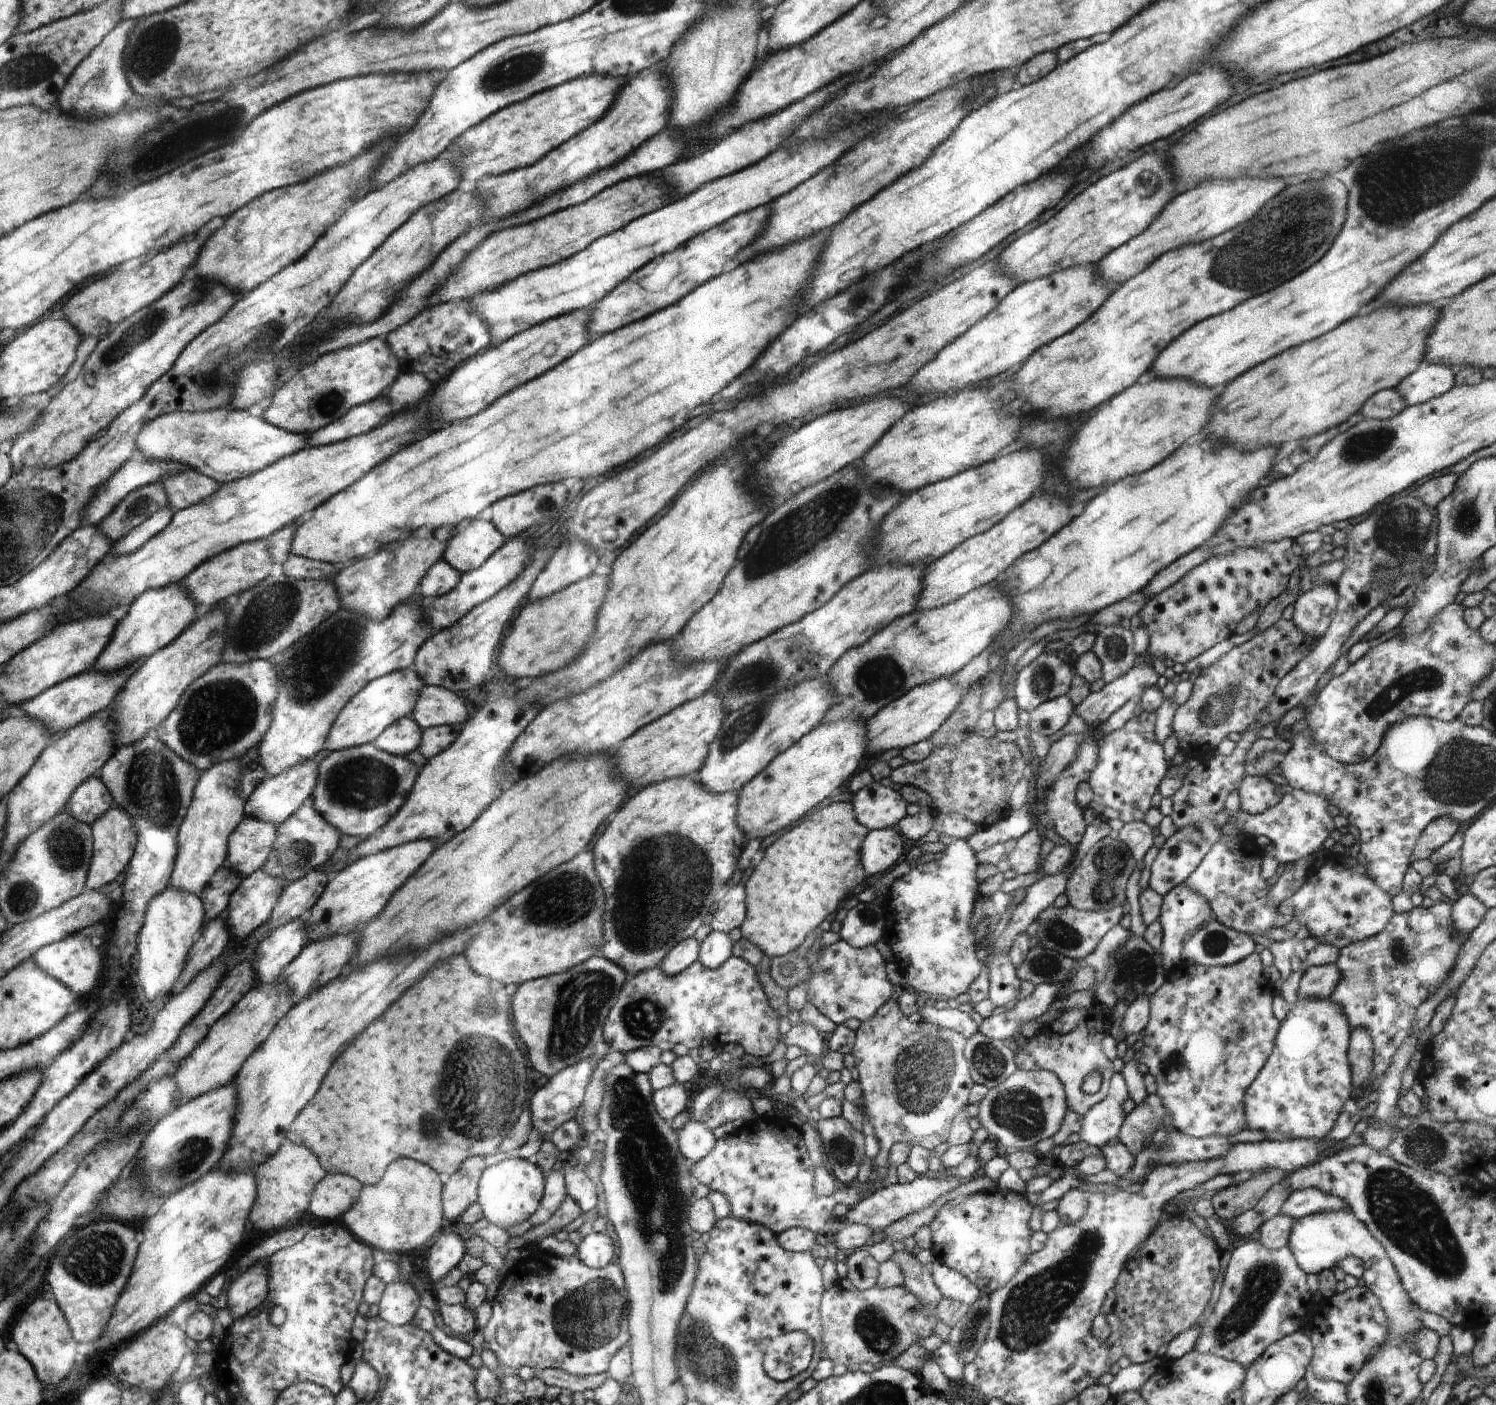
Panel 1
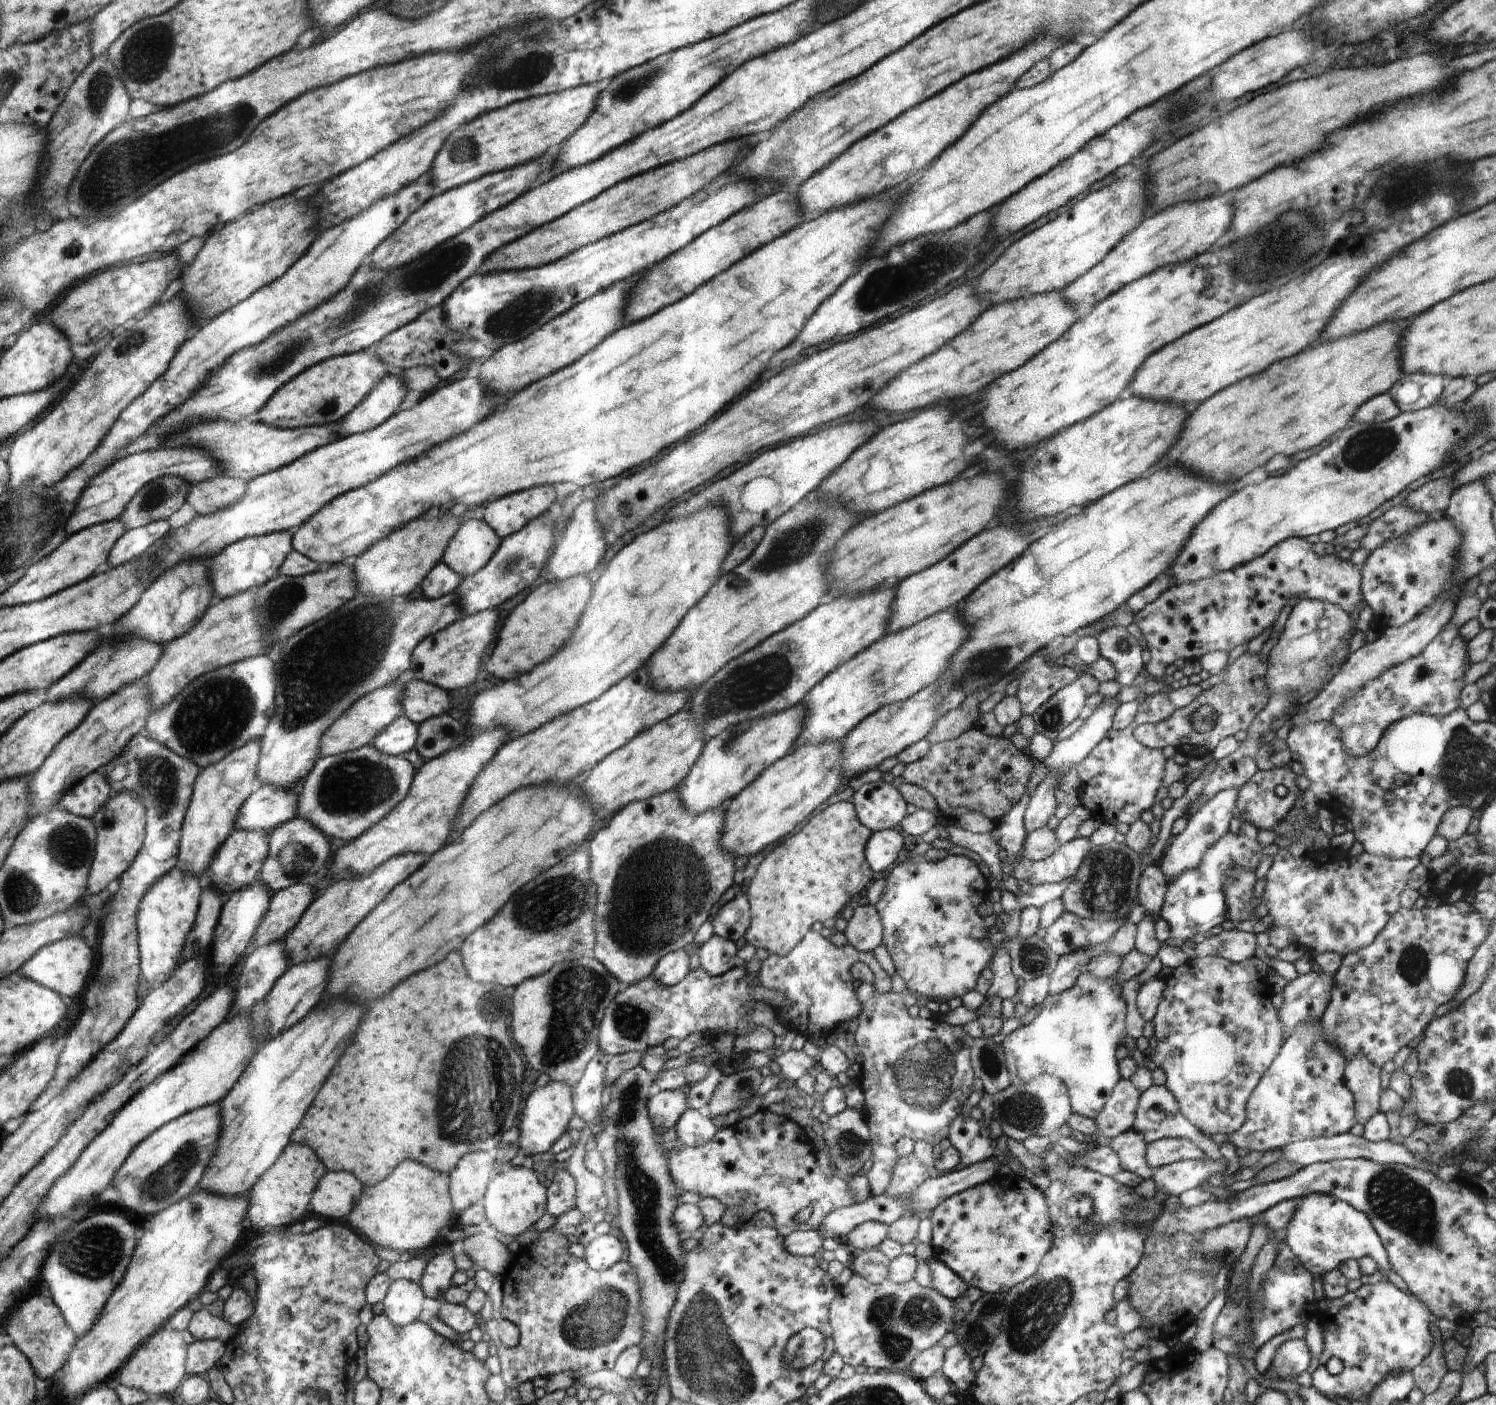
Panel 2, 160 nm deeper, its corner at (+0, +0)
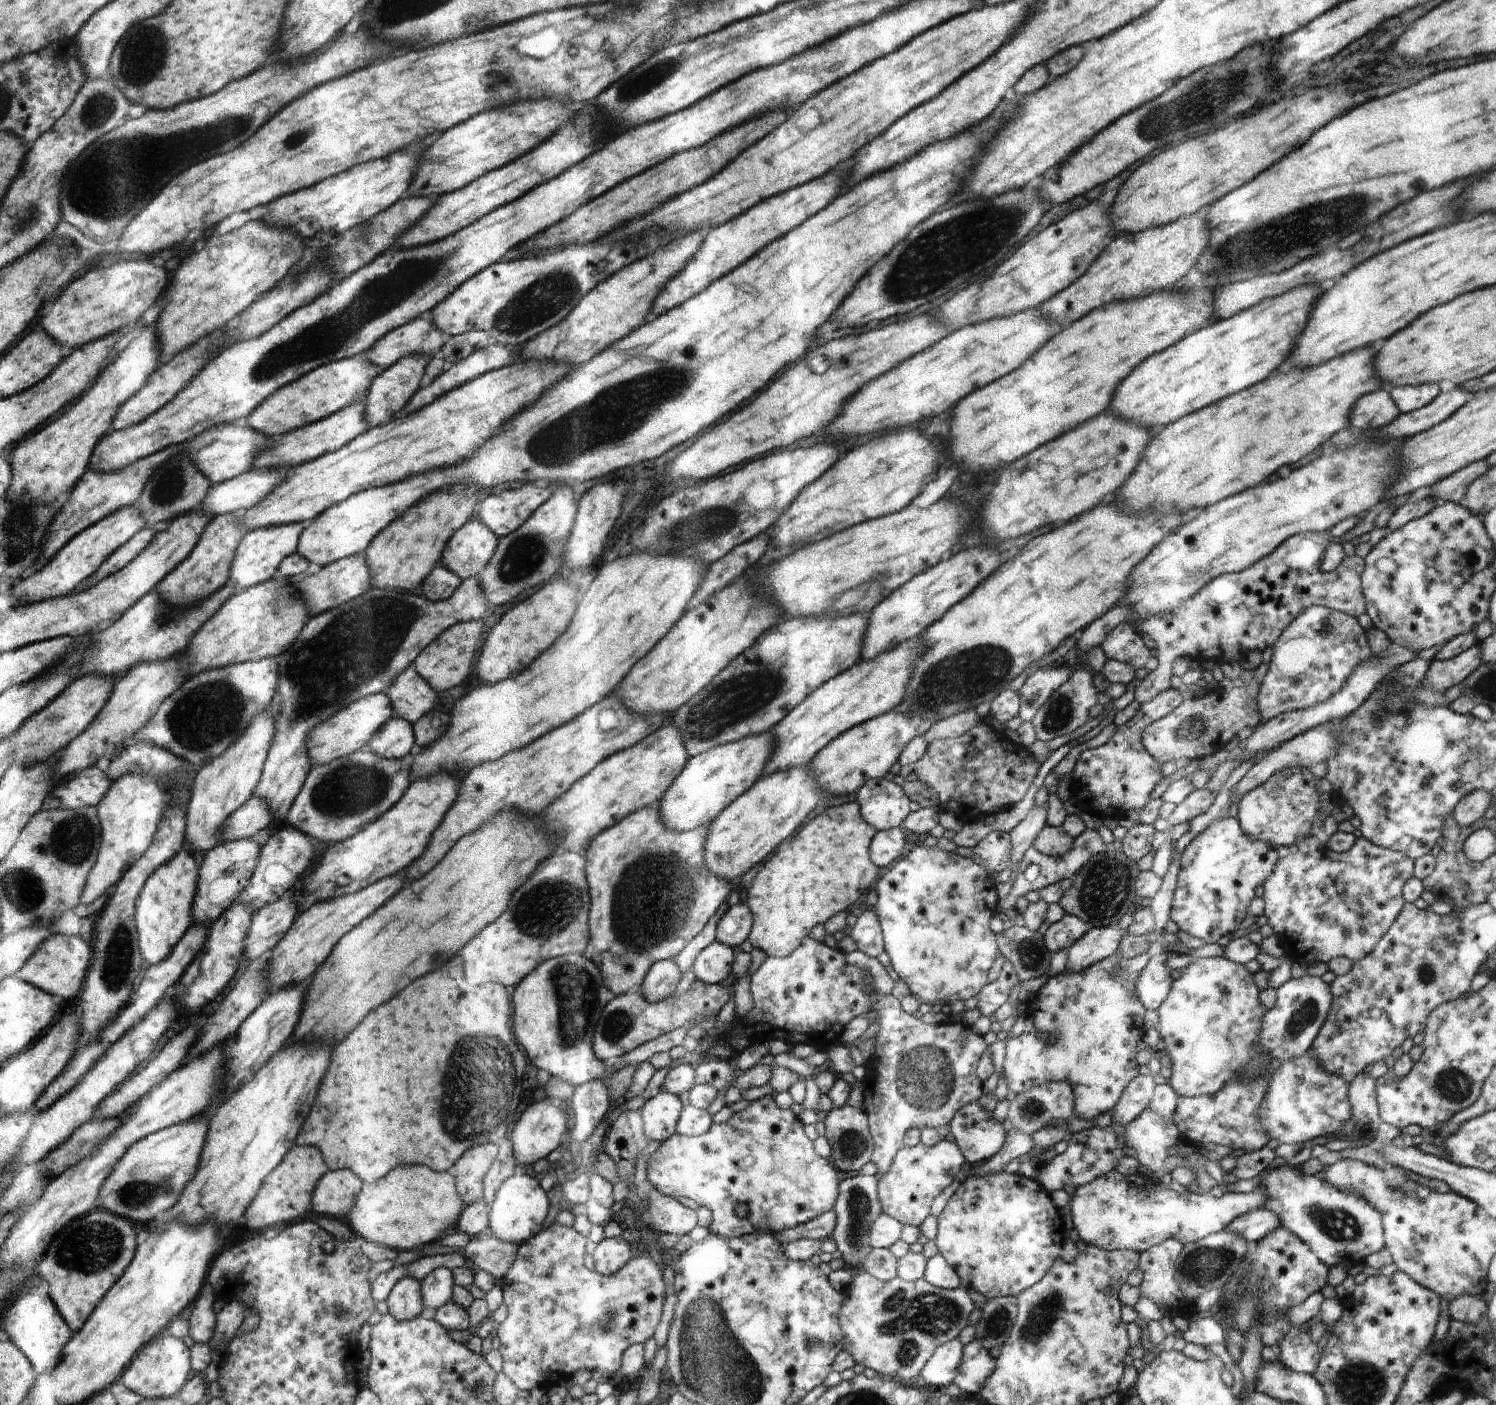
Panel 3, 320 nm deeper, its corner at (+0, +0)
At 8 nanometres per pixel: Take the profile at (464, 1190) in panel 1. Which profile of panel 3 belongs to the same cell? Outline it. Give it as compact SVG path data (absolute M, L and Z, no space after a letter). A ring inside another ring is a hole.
M497 1144L476 1146L466 1151L450 1168L456 1178L458 1192L462 1192L461 1197L466 1204L483 1200L483 1178L497 1156Z

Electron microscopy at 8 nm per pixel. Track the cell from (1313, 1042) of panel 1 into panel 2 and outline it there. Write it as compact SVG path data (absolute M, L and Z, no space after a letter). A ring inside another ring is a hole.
M1320 1022L1299 1024L1294 1032L1283 1040L1278 1056L1270 1068L1264 1072L1257 1087L1252 1091L1246 1103L1244 1124L1234 1133L1212 1135L1219 1148L1230 1142L1235 1148L1244 1150L1281 1149L1292 1141L1314 1138L1314 1136L1334 1136L1347 1133L1355 1122L1355 1100L1345 1079L1345 1058L1324 1036Z

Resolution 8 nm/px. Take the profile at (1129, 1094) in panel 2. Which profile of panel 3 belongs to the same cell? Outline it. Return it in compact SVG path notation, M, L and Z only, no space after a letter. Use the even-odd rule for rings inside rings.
M1151 1074L1135 1076L1126 1085L1111 1111L1113 1122L1124 1126L1140 1116L1140 1113L1149 1106L1156 1085L1158 1084L1154 1082Z

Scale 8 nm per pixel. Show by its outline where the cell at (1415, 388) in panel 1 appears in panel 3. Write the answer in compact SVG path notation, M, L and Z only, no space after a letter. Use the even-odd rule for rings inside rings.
M1438 383L1397 386L1386 390L1402 413L1412 412L1430 404L1441 392Z

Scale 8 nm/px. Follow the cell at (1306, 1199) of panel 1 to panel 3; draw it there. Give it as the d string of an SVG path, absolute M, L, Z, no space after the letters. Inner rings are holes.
M1262 1206L1234 1217L1225 1229L1241 1236L1247 1243L1257 1243L1269 1232L1280 1226L1281 1220L1278 1215Z

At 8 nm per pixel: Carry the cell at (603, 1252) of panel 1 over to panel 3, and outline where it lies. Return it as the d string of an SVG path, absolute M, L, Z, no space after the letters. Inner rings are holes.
M606 1238L594 1250L596 1270L602 1272L604 1276L616 1274L630 1258L632 1258L632 1250L628 1242L622 1238Z

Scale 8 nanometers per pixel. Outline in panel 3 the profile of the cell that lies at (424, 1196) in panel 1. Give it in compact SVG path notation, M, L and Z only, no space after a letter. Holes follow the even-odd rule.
M402 1165L402 1168L393 1169L390 1176L386 1175L386 1180L365 1184L347 1223L357 1236L367 1241L389 1246L398 1252L420 1250L420 1246L434 1242L438 1234L456 1224L462 1212L461 1196L456 1194L456 1178L448 1171L435 1171L426 1165Z

